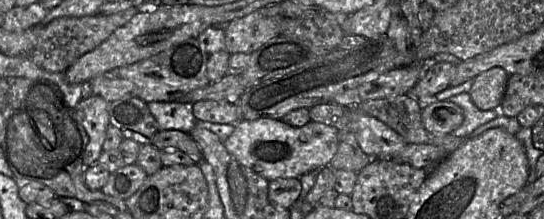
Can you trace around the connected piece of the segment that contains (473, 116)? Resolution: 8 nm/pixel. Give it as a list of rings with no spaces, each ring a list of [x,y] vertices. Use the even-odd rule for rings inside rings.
[[[469,93],[454,95],[448,99],[457,104],[464,112],[463,123],[452,133],[462,139],[469,138],[469,135],[479,126],[495,119],[500,115],[499,109],[483,111],[473,103]]]

